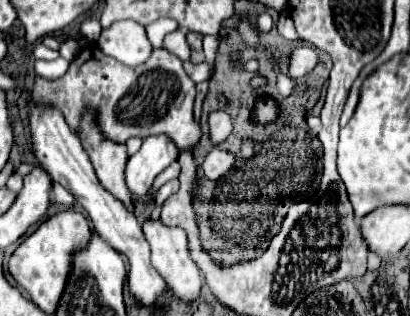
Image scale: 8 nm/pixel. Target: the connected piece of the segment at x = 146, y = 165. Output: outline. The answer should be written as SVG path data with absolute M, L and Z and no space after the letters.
M165 135L149 137L143 141L141 149L129 157L125 167L125 183L135 197L147 195L153 185L153 179L177 159L179 151L173 147L171 139Z

